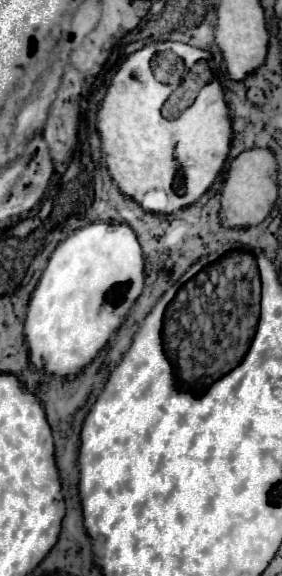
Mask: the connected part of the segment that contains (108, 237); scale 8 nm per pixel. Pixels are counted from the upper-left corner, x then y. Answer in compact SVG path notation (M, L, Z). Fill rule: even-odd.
M98 221L74 231L52 253L28 303L24 337L32 367L56 377L78 375L122 325L142 285L142 249L128 225ZM120 287L126 291L118 293Z

